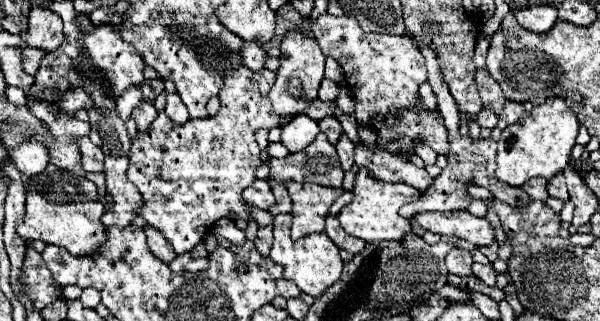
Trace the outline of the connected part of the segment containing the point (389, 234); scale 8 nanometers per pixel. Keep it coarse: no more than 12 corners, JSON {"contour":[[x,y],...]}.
{"contour":[[366,168],[338,220],[368,244],[400,240],[410,220],[400,206],[420,192],[380,182]]}

